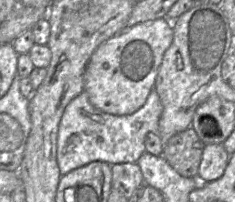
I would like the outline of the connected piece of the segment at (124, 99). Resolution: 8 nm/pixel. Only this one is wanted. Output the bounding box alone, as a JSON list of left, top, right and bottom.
[84,17,172,115]

